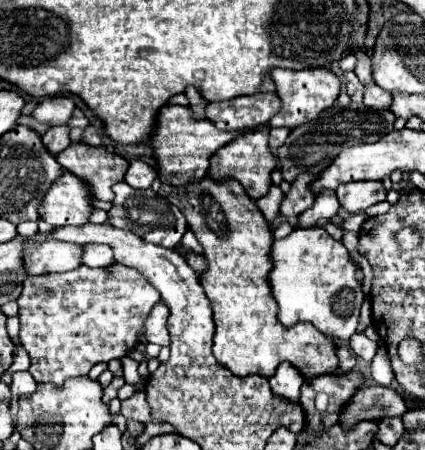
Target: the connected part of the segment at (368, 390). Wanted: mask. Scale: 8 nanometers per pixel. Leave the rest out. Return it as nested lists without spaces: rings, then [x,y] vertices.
[[[381,385],[361,387],[351,399],[351,403],[343,409],[339,423],[347,429],[363,419],[381,421],[385,417],[403,415],[405,411],[407,411],[405,399],[391,387],[381,387]]]

